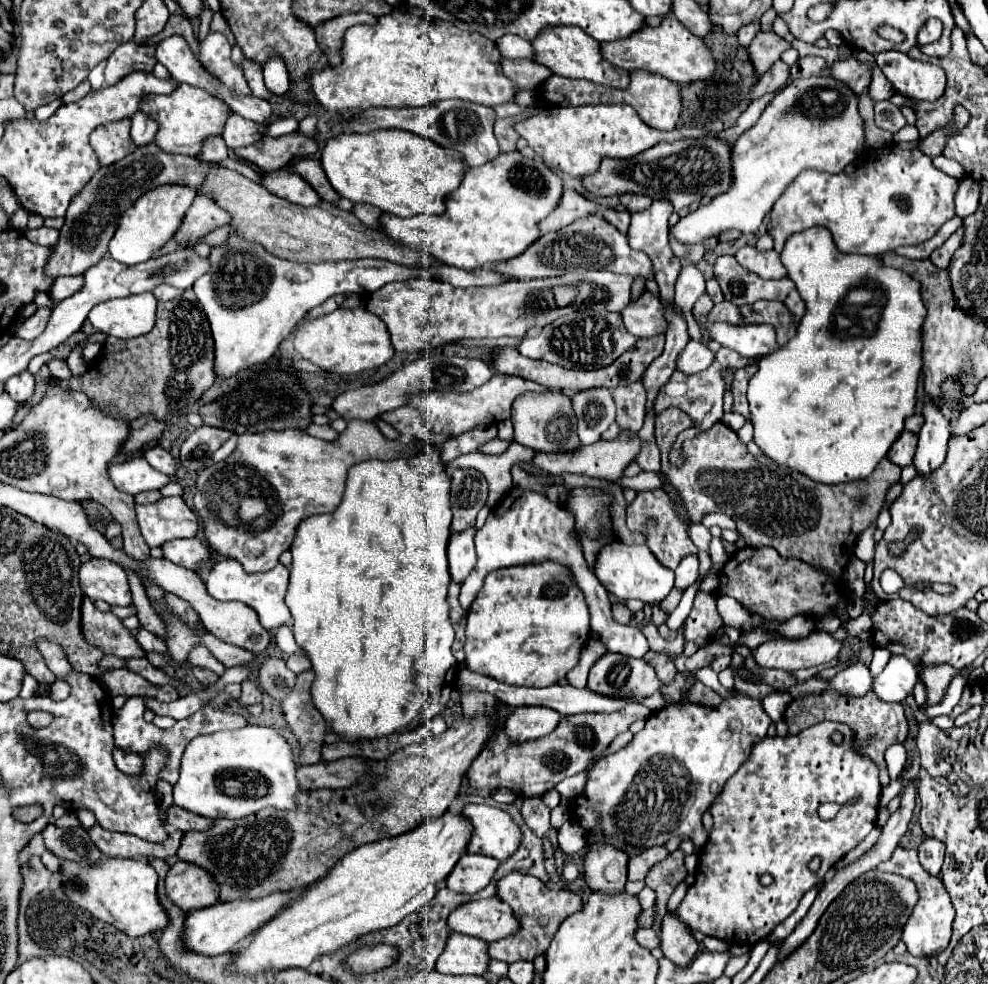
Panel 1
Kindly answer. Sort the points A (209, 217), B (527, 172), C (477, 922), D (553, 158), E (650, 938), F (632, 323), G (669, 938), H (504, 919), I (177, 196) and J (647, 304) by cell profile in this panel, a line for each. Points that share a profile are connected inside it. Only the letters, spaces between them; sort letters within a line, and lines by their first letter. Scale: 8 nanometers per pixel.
A
B
C H
D
E
F J
G
I

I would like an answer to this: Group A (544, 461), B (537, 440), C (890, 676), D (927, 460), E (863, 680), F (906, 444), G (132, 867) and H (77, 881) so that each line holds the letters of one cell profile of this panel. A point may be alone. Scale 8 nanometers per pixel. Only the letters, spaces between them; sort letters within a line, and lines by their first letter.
A
B
C
D
E
F
G H

